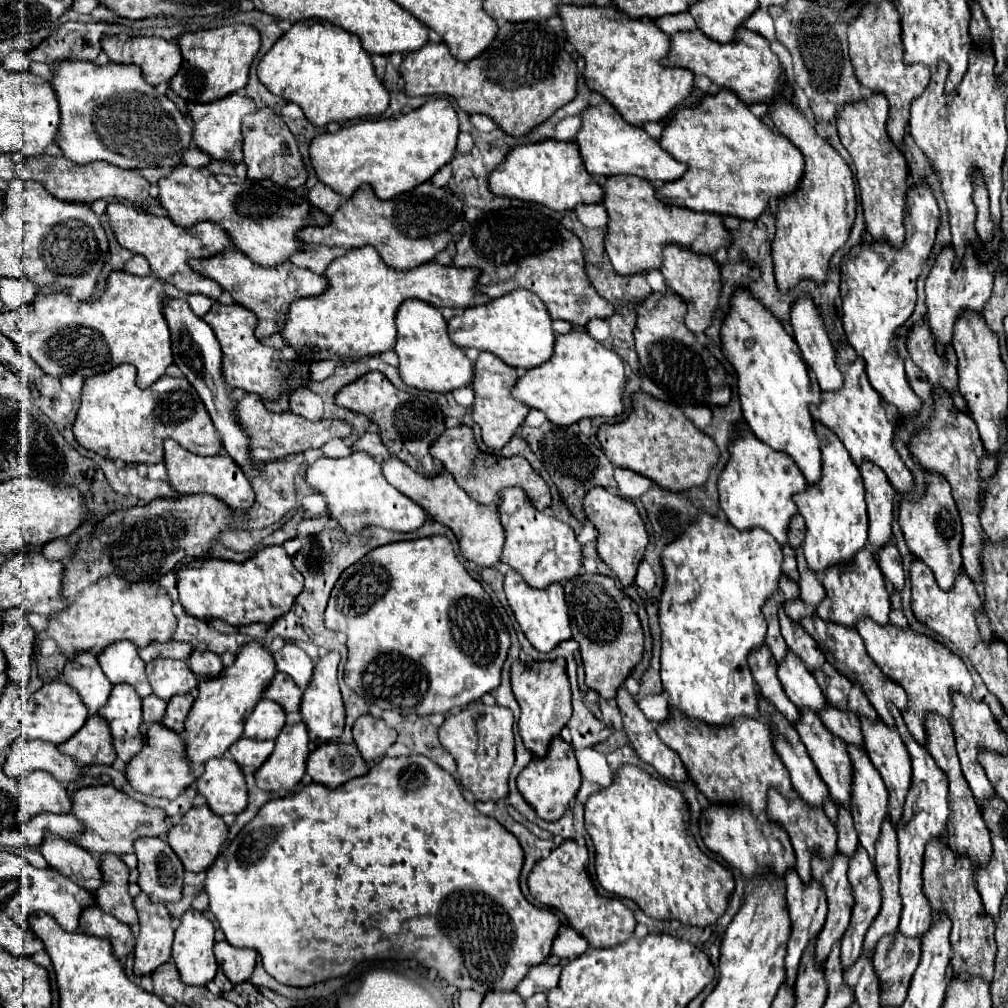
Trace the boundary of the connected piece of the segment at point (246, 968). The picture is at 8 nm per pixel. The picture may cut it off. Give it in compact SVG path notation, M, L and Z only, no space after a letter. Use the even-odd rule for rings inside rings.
M222 941L222 943L214 943L214 957L216 957L218 965L222 967L224 975L234 985L238 985L238 983L250 979L258 953L254 949L236 949L236 947L228 945L226 941Z

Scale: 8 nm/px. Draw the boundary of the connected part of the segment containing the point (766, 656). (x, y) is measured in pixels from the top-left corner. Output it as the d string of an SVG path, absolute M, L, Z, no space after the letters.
M764 645L764 649L758 649L754 653L750 653L750 669L752 669L752 675L754 675L754 681L760 689L760 695L772 703L776 707L778 713L782 713L792 727L796 727L798 719L800 719L800 711L796 709L796 705L792 705L792 701L788 701L782 685L780 685L780 679L776 675L776 661L770 653L770 649Z

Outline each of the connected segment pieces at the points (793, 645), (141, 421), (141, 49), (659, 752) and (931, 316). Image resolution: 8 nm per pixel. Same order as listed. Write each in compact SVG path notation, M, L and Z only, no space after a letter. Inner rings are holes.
M780 609L780 629L782 629L782 637L786 639L788 649L792 649L792 653L806 665L810 673L814 673L826 663L826 657L824 653L820 653L820 647L816 645L816 641L812 641L812 637L808 637L808 633L804 633L800 625L792 625L784 609Z
M118 365L108 373L100 373L94 377L88 377L84 381L82 397L80 397L80 409L74 423L74 437L76 441L108 459L120 459L124 463L160 463L164 459L162 443L164 439L178 441L184 449L196 453L196 455L218 455L222 449L220 439L216 437L216 429L212 425L212 419L208 417L208 411L202 403L202 399L196 395L194 387L186 377L160 377L152 387L138 389L136 385L136 371L134 365Z
M104 37L104 51L114 63L134 63L142 69L150 85L168 83L180 69L182 55L176 43L162 37Z
M626 687L618 689L616 703L618 703L618 709L622 713L624 731L630 739L634 751L638 753L638 757L644 763L652 765L666 779L686 781L688 771L686 771L684 763L680 761L680 757L672 749L668 749L660 741L660 737L656 733L656 727L652 725L650 719L646 719L646 715L640 711L636 699L628 693Z
M952 247L944 249L928 279L926 279L926 307L928 307L928 325L936 337L936 343L940 343L940 349L944 349L946 353L946 345L952 343L952 335L954 335L954 325L958 321L958 317L964 311L974 311L974 313L982 313L986 301L992 295L992 281L994 275L984 269L984 265L976 265L976 261L972 261L972 257L964 257L960 267L954 271L954 253Z

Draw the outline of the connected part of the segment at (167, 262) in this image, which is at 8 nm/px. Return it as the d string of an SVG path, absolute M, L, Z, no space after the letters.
M110 203L106 213L110 217L110 225L114 229L118 243L122 247L130 249L132 253L146 257L150 267L152 267L152 273L158 279L172 283L176 289L180 289L184 293L202 293L214 301L224 293L216 281L212 281L208 277L200 277L188 265L190 259L212 257L212 255L218 255L230 247L230 237L218 223L204 221L204 223L196 223L192 227L180 227L168 217L156 217L152 213L136 211L128 203Z

